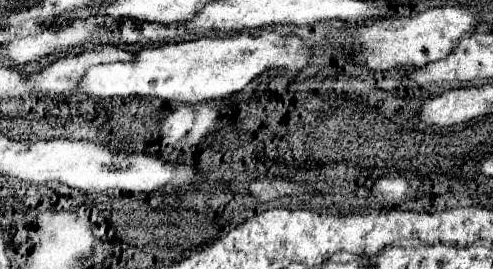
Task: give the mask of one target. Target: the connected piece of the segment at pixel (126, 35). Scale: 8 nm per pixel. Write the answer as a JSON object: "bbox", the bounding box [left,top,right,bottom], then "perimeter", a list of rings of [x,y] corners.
{"bbox":[121,19,143,45],"perimeter":[[[123,19],[123,27],[121,27],[121,41],[123,45],[135,45],[135,43],[141,43],[143,37],[139,35],[141,31],[137,27],[131,25],[131,19]]]}

